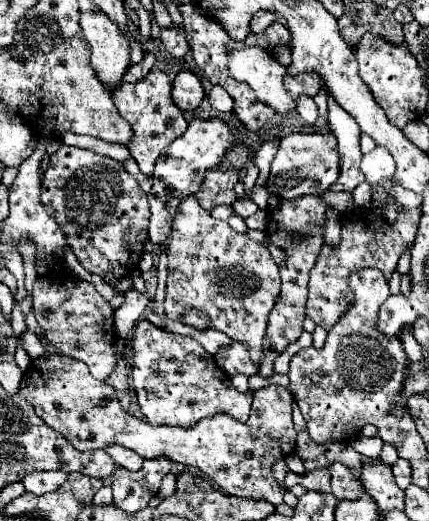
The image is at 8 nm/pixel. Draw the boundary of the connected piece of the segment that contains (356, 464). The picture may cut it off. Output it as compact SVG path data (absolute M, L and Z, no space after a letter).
M293 401L293 423L297 431L297 455L301 457L307 471L327 469L339 461L353 473L355 479L359 479L363 465L373 463L371 457L361 455L349 443L323 443L323 445L311 443L311 437L307 435L307 427L295 401Z

